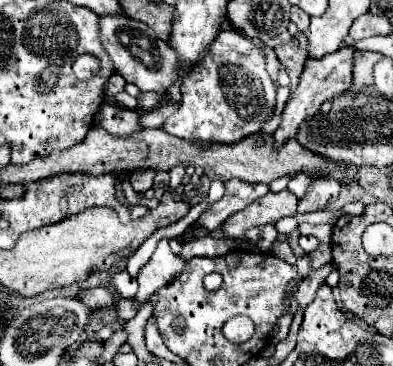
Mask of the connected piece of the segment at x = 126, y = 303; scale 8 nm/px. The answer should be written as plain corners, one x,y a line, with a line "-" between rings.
129,298
129,300
117,300
117,302
115,302
115,312
117,312
119,324
125,324
127,320
135,318
137,312
139,312
145,304
147,304
147,300
145,300
145,302
137,302
137,300
133,300
133,298

